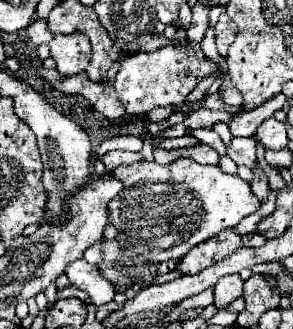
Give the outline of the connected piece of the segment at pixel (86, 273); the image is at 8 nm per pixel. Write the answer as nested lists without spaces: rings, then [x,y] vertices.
[[[84,259],[70,263],[64,273],[68,275],[72,285],[76,285],[78,289],[86,291],[92,297],[96,307],[102,307],[114,299],[114,293],[116,293],[114,285],[100,275],[98,267],[86,263]]]

